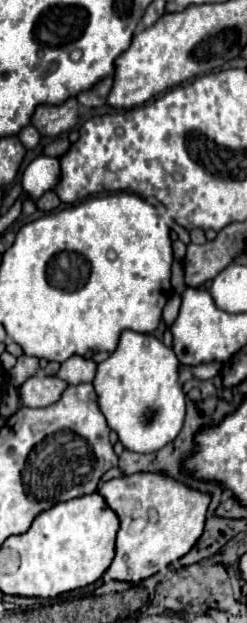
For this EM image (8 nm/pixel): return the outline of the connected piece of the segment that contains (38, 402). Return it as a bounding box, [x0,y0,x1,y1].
[21,376,67,408]

